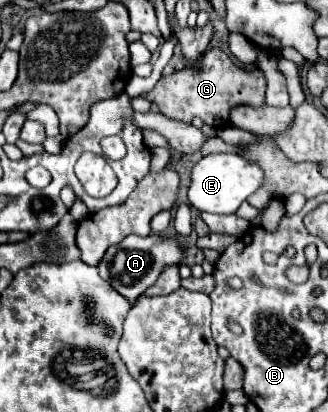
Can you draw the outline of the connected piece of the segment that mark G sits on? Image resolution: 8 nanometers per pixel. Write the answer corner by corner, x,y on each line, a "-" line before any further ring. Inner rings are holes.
209,48
201,62
199,68
183,68
171,76
163,76
151,92
145,94
155,108
161,114
167,114
169,118
181,120
181,122
191,122
193,118
201,118
213,128
229,124
229,110
239,104
249,104
249,106
263,106
265,104
265,76
257,68
253,72
247,72
231,62
231,58
221,50
221,48

